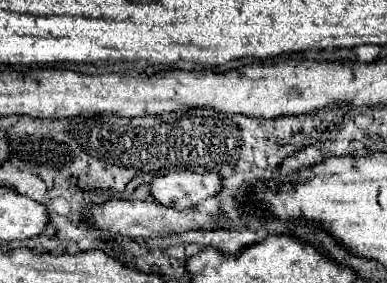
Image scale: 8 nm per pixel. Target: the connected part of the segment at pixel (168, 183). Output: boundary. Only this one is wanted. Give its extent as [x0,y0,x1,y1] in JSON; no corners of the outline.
[151,170,221,210]

